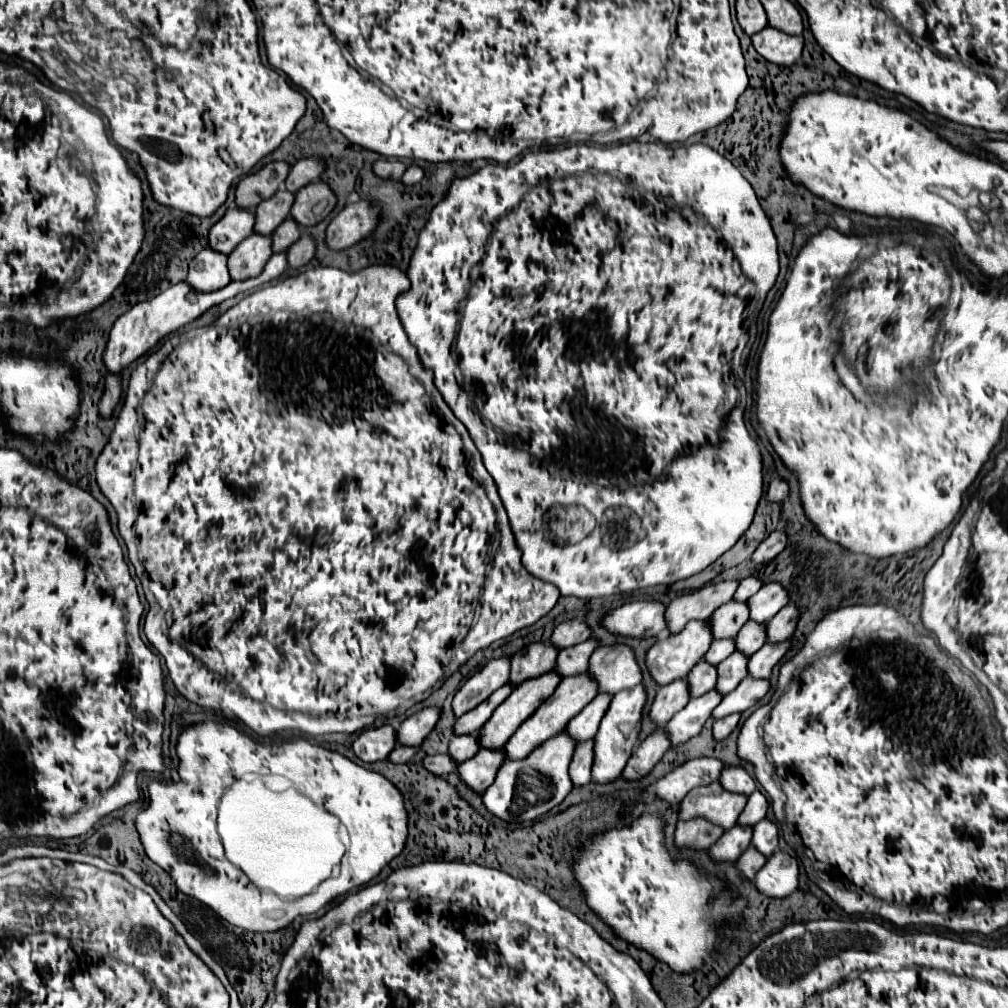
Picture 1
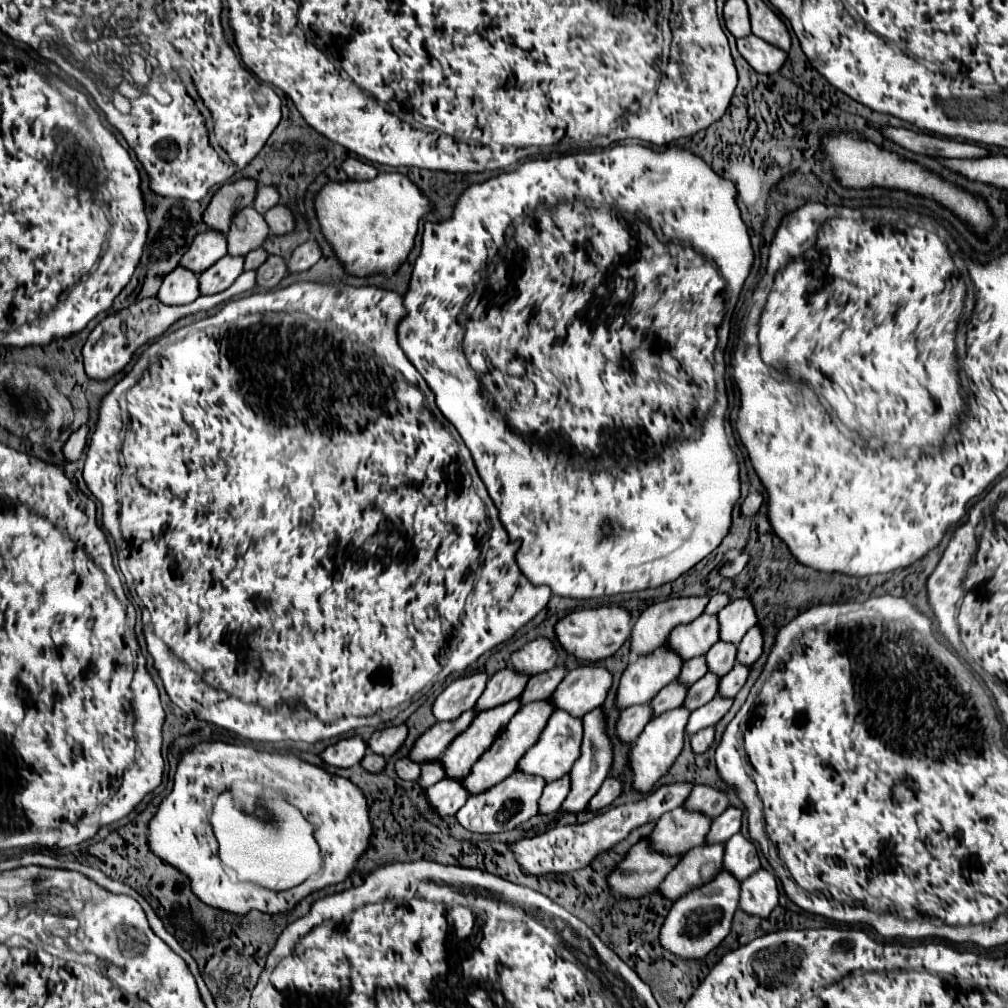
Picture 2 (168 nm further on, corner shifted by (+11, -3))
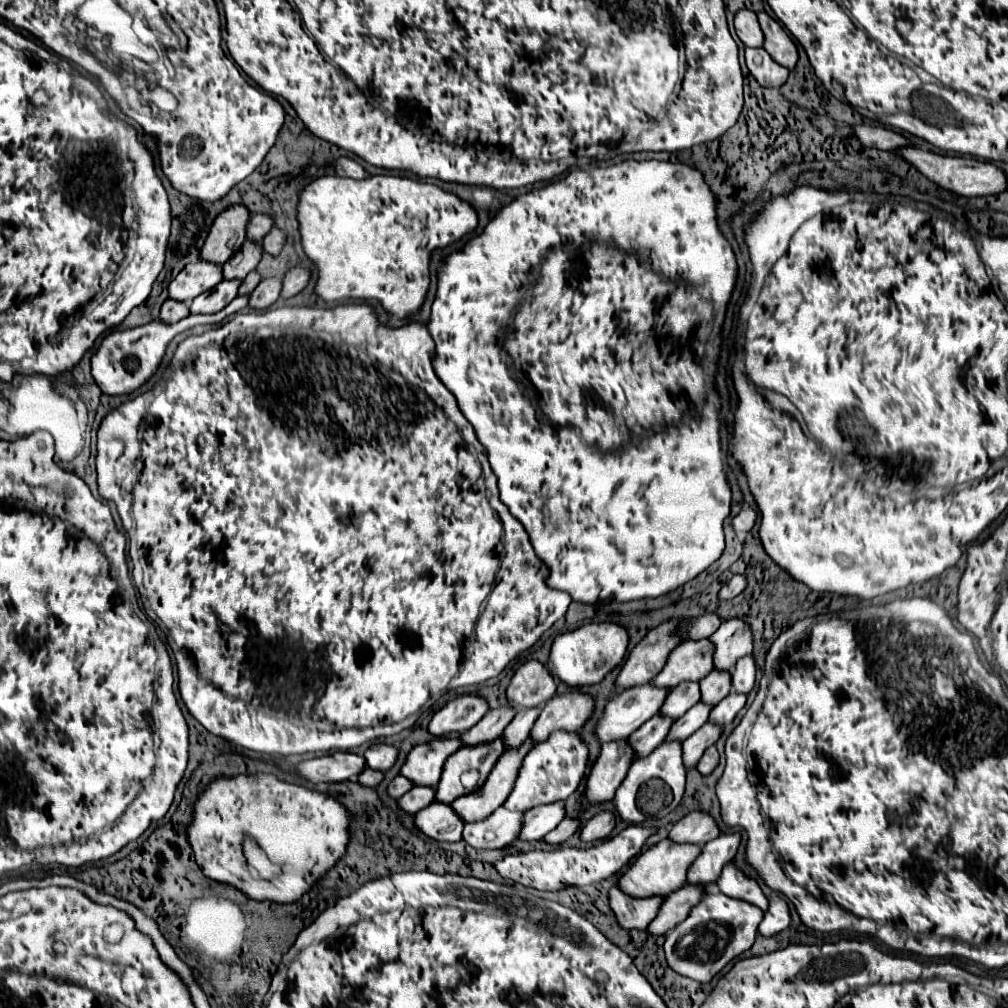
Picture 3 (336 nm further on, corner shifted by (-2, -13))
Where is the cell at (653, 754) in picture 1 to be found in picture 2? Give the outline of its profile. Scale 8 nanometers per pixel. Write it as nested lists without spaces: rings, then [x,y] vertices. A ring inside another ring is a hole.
[[[608,777],[608,779],[602,783],[600,791],[598,791],[598,793],[592,797],[592,801],[588,803],[588,809],[598,811],[598,809],[610,805],[616,797],[620,797],[622,789],[624,789],[624,781],[622,781],[622,777],[618,777],[618,779],[616,779],[616,777]]]

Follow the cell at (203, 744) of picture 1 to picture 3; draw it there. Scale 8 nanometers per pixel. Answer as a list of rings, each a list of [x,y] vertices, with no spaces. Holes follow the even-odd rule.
[[[257,775],[257,777],[235,777],[235,779],[215,779],[203,795],[195,803],[195,817],[189,825],[189,843],[195,851],[195,859],[199,869],[205,877],[221,883],[229,883],[243,893],[247,893],[251,899],[263,901],[271,899],[277,903],[291,903],[297,901],[303,893],[307,893],[319,875],[323,875],[331,865],[335,865],[337,859],[345,855],[347,841],[349,841],[349,823],[351,815],[347,809],[331,799],[327,793],[311,791],[301,785],[285,783],[275,779],[275,775]],[[243,839],[257,839],[257,845],[267,853],[267,857],[281,865],[281,875],[277,879],[257,879],[251,875],[251,869],[243,855]]]

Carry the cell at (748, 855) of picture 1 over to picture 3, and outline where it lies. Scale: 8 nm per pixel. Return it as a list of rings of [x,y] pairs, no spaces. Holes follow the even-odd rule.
[[[707,893],[691,909],[689,917],[665,935],[663,949],[667,965],[683,977],[697,983],[709,983],[731,959],[753,945],[761,919],[763,911],[751,903],[731,899],[723,893]]]

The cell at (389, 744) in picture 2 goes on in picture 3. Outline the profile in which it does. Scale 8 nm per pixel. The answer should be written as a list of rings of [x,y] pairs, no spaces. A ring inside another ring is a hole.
[[[371,745],[363,753],[365,765],[375,771],[387,771],[397,759],[397,747],[393,745]]]

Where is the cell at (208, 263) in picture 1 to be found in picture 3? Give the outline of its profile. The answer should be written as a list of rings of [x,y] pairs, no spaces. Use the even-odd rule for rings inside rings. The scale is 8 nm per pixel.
[[[167,299],[161,307],[161,315],[159,319],[163,323],[177,323],[181,319],[185,319],[189,315],[189,307],[185,303],[175,303],[173,299]]]

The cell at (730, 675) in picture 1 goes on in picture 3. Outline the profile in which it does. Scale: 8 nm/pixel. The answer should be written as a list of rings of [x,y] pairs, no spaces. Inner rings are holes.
[[[697,703],[695,707],[691,707],[683,717],[679,717],[673,725],[671,731],[667,733],[665,741],[685,741],[689,735],[693,735],[701,725],[707,723],[711,707]]]

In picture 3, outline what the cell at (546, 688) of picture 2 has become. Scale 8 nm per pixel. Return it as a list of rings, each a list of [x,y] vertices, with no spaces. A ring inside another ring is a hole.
[[[535,707],[535,709],[521,709],[521,711],[517,711],[517,715],[511,719],[511,723],[503,731],[505,751],[523,745],[523,741],[529,737],[529,731],[531,731],[539,711],[541,711],[541,707],[539,709]]]

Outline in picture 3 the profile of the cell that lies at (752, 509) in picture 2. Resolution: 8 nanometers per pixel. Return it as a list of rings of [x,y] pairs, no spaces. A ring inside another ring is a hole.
[[[743,507],[743,509],[733,517],[731,527],[735,529],[737,535],[747,535],[747,533],[753,529],[755,521],[757,521],[757,513],[755,513],[753,509],[749,509],[749,507]]]

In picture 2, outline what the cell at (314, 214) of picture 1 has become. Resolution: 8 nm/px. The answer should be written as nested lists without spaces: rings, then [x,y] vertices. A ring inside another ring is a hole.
[[[282,203],[274,205],[272,209],[268,209],[264,213],[264,219],[266,219],[266,223],[268,223],[268,227],[270,227],[270,231],[274,235],[292,233],[294,227],[296,227],[296,219],[294,219],[292,209],[288,205],[282,205]]]

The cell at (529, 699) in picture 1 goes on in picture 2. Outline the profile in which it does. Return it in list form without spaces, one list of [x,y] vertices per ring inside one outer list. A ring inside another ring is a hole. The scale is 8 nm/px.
[[[514,699],[494,709],[480,711],[470,727],[450,743],[448,751],[440,759],[446,769],[446,777],[464,779],[470,773],[472,765],[482,757],[482,753],[506,729],[508,721],[520,707],[520,699]]]

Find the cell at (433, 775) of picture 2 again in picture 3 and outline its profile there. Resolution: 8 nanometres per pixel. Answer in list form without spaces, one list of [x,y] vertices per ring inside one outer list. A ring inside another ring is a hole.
[[[413,787],[411,791],[407,791],[407,795],[397,799],[397,805],[401,811],[415,815],[417,811],[421,811],[423,807],[427,807],[435,797],[435,789],[431,787]]]

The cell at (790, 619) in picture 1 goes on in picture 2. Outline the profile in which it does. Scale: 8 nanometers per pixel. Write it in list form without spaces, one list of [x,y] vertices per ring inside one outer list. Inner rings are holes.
[[[754,625],[752,629],[748,629],[748,633],[744,635],[744,639],[738,645],[738,661],[744,665],[752,665],[760,655],[762,655],[762,647],[764,647],[764,637],[762,637],[762,627]]]

